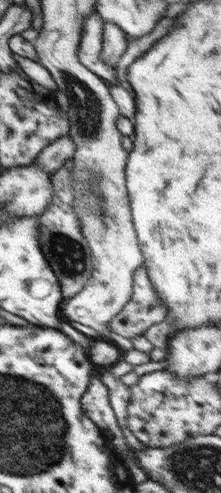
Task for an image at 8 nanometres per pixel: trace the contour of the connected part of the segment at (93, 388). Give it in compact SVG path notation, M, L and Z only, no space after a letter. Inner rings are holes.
M92 376L90 384L86 388L81 399L82 410L102 431L112 433L109 439L110 446L119 454L124 456L133 454L133 450L127 444L122 429L119 427L116 415L109 400L108 386L98 377Z

